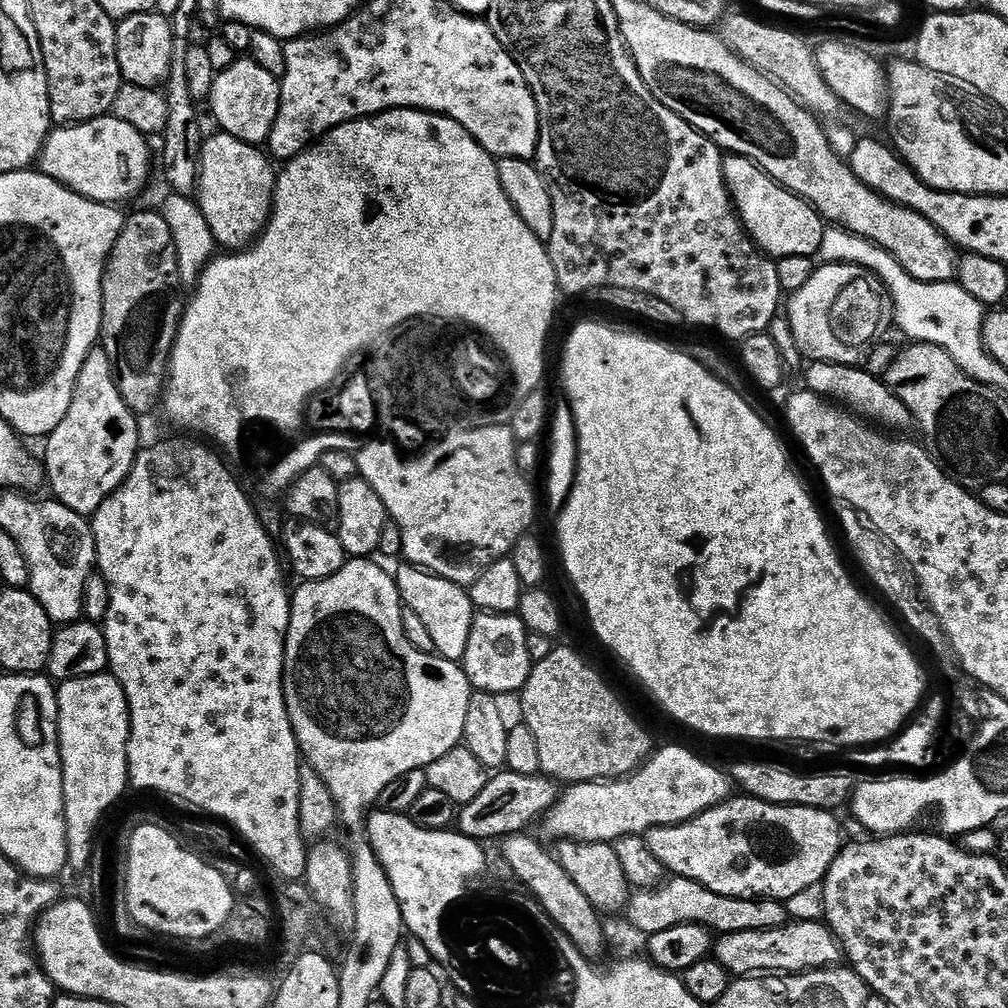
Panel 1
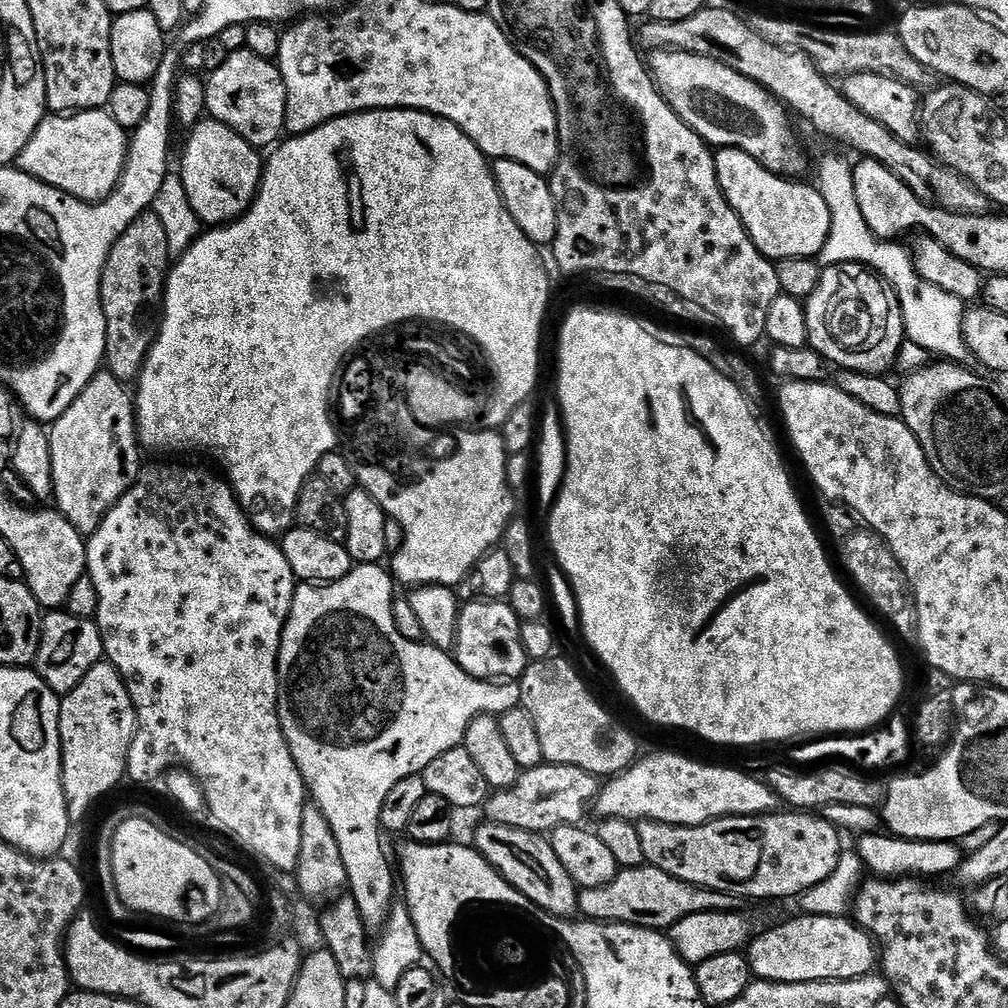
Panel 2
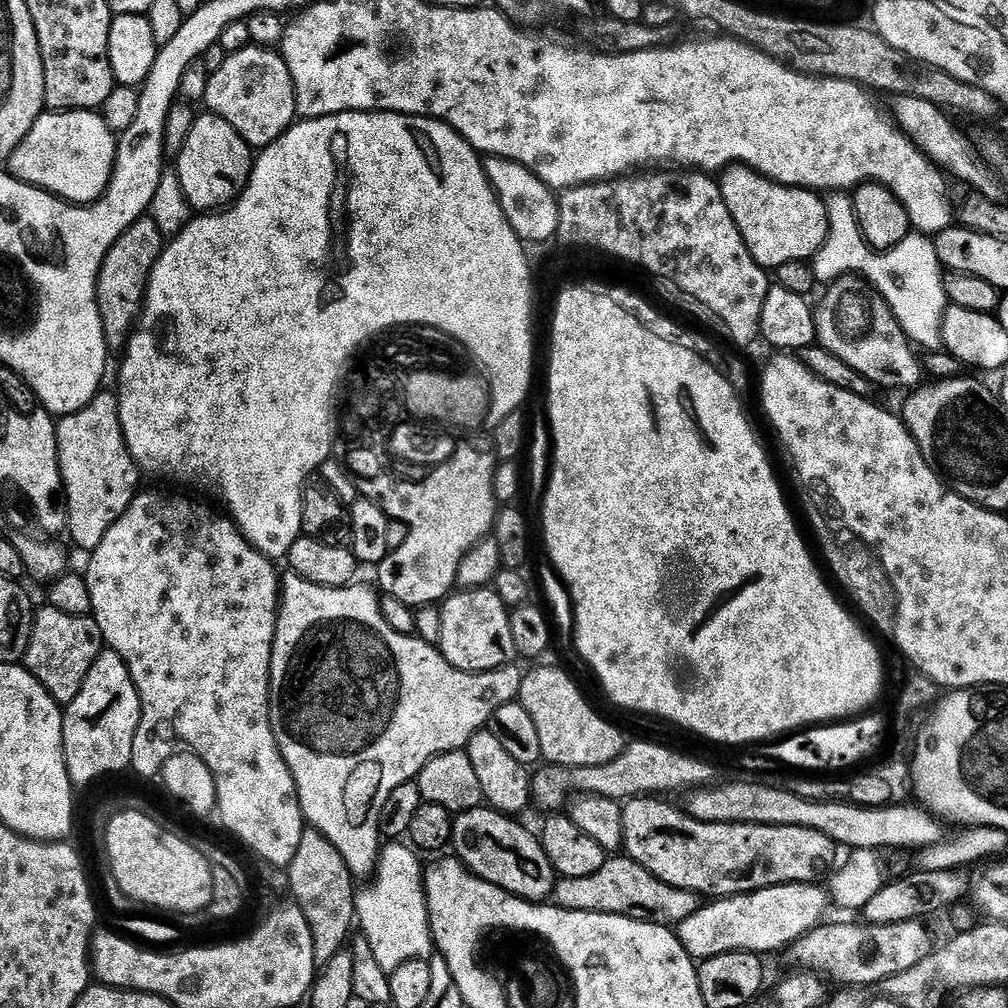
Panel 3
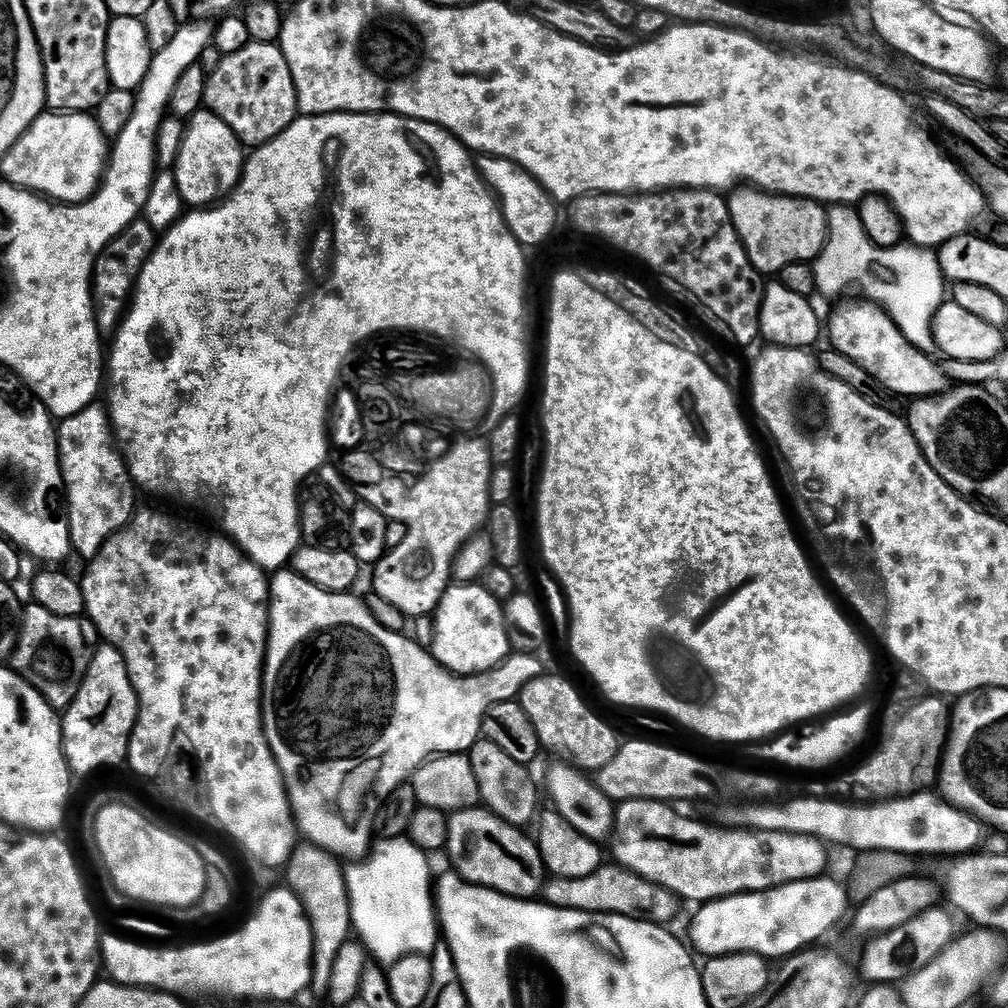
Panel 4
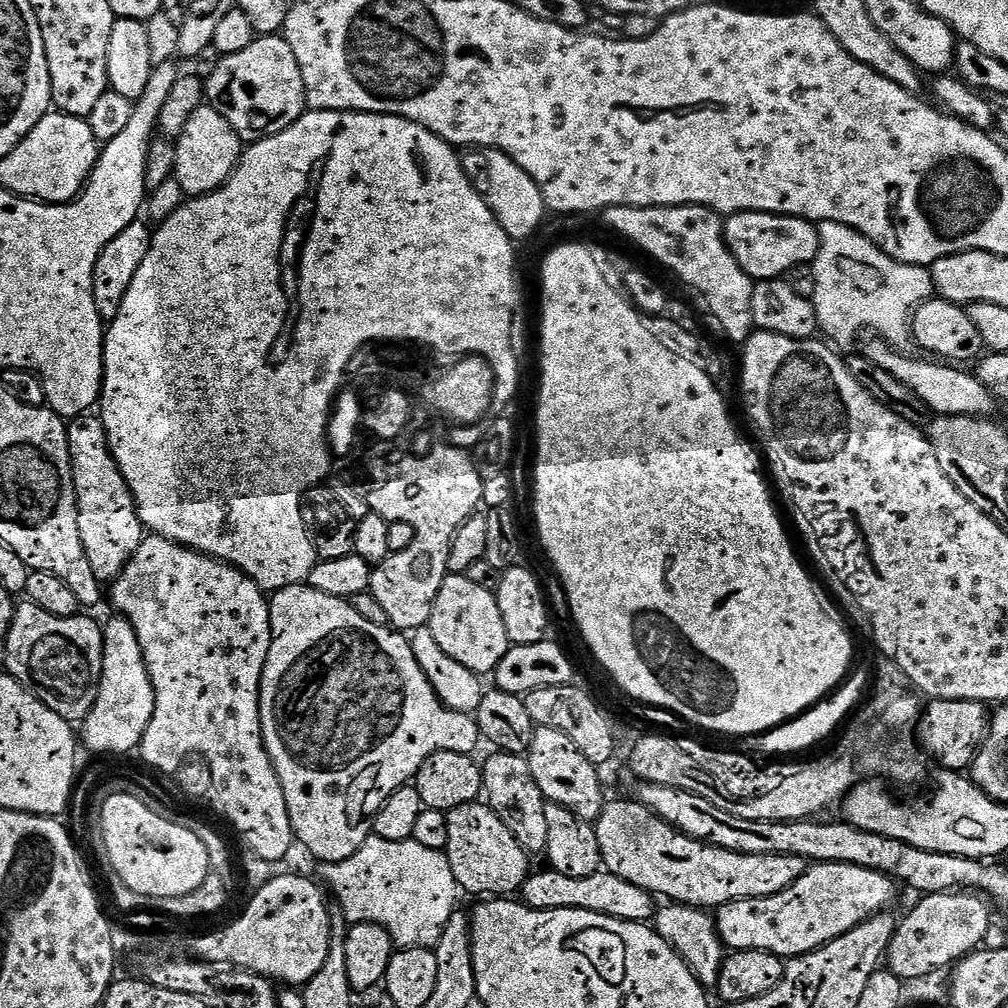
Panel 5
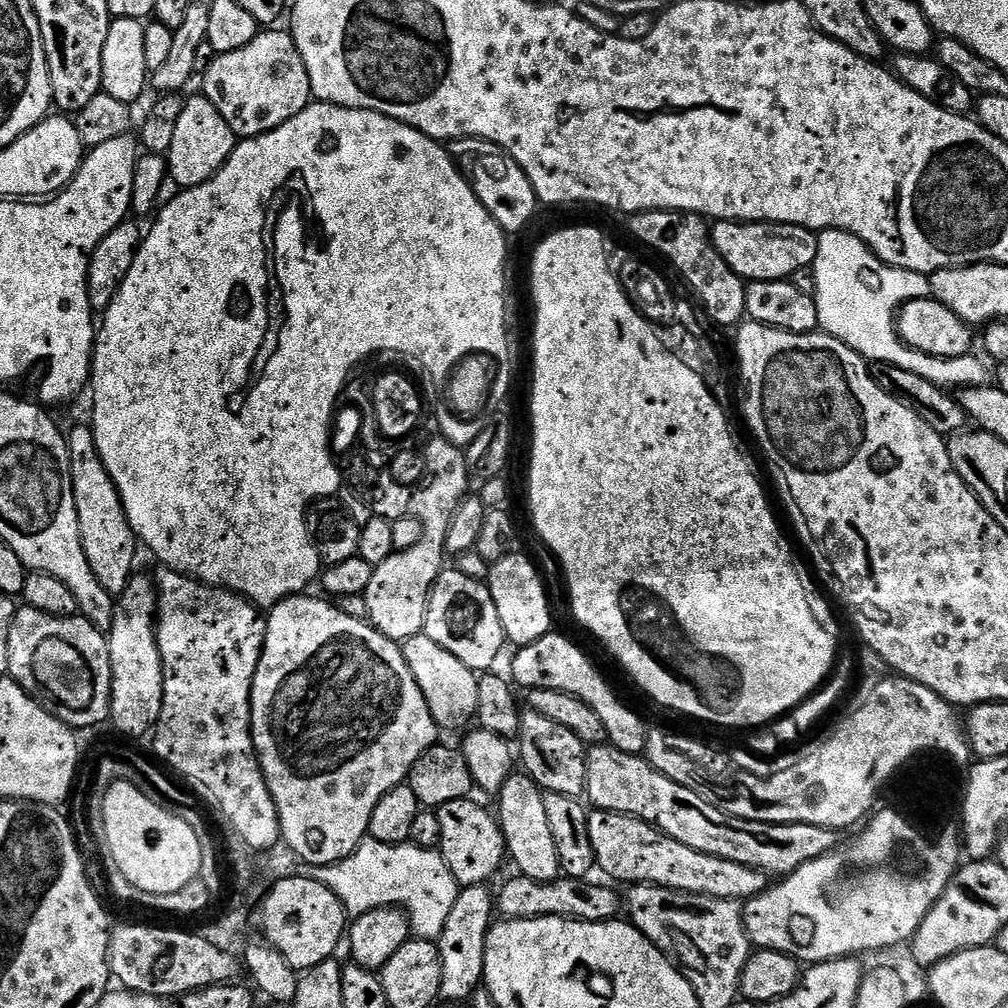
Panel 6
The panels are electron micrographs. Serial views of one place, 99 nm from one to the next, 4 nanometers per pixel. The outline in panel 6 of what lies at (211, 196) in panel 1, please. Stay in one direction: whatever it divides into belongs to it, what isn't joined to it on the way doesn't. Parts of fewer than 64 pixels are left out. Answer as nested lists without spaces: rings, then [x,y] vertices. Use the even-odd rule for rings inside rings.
[[[203,94],[189,95],[174,130],[174,142],[170,142],[170,150],[166,154],[168,175],[180,184],[181,189],[198,186],[210,179],[228,161],[237,143],[237,136],[230,130],[226,118],[218,114],[214,102],[210,102]]]

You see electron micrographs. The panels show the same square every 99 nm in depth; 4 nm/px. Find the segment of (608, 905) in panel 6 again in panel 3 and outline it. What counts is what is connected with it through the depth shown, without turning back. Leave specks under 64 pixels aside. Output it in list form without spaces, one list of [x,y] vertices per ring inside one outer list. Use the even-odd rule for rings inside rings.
[[[616,854],[605,859],[602,870],[590,874],[590,878],[557,879],[554,900],[567,912],[597,912],[665,926],[678,926],[686,922],[690,914],[702,907],[700,893],[675,888],[654,878],[650,870],[646,870],[626,854]]]

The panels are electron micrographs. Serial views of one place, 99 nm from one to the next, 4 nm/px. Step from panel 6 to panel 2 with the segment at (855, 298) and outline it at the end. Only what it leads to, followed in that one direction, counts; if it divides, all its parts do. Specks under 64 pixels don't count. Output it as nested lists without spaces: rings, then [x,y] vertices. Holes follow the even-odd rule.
[[[840,156],[826,157],[820,164],[818,187],[826,206],[830,206],[830,234],[818,257],[821,265],[862,264],[871,268],[890,285],[898,301],[898,311],[904,315],[907,339],[924,347],[933,357],[967,365],[972,360],[972,351],[964,341],[965,301],[946,294],[946,290],[938,290],[938,286],[930,286],[926,278],[916,273],[916,264],[907,247],[903,248],[900,242],[879,240],[870,226],[866,226],[866,218],[862,218],[862,210],[858,210],[854,198],[852,164]]]

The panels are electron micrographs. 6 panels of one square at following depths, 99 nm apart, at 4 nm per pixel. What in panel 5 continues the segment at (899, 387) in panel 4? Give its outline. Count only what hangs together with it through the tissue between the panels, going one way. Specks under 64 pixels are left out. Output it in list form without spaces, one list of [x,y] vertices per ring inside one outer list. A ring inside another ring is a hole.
[[[872,338],[866,349],[866,355],[870,362],[882,366],[894,378],[898,378],[904,386],[910,386],[912,390],[928,406],[932,408],[936,416],[982,416],[985,418],[993,415],[992,411],[998,406],[998,400],[993,392],[982,384],[976,374],[971,371],[963,372],[963,367],[953,366],[948,362],[937,362],[935,359],[915,360],[904,350],[897,350],[886,340]]]

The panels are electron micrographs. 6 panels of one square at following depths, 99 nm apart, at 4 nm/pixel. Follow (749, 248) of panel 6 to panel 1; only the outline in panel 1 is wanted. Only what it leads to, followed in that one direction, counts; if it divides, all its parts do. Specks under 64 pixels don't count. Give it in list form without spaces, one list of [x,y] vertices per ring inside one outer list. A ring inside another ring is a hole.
[[[728,154],[724,156],[724,182],[728,186],[728,194],[732,198],[733,205],[739,215],[741,224],[744,225],[745,232],[752,238],[753,244],[756,245],[759,251],[767,254],[772,258],[779,258],[782,256],[811,256],[815,257],[820,250],[820,243],[824,237],[824,229],[826,227],[825,221],[822,219],[819,212],[812,207],[811,204],[807,204],[802,197],[796,196],[792,192],[789,192],[787,188],[783,188],[777,180],[772,179],[771,176],[767,176],[764,171],[759,168],[752,160],[747,160],[745,156],[737,156],[735,154]]]

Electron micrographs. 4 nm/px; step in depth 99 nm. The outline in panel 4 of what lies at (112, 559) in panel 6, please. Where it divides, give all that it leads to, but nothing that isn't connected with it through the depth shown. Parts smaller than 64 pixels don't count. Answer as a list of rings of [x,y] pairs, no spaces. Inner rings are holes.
[[[89,406],[83,408],[78,414],[73,416],[63,417],[59,421],[58,431],[56,434],[56,441],[60,447],[60,465],[62,466],[62,474],[64,475],[64,490],[68,494],[68,525],[70,526],[70,538],[72,539],[72,546],[75,555],[81,556],[84,562],[91,562],[101,555],[104,551],[104,547],[108,545],[109,540],[113,536],[123,532],[129,524],[132,522],[132,517],[136,515],[138,511],[138,505],[136,505],[136,496],[138,497],[138,489],[132,482],[132,475],[128,472],[128,463],[124,460],[123,455],[118,451],[118,445],[115,435],[112,430],[112,417],[108,415],[107,407]]]

